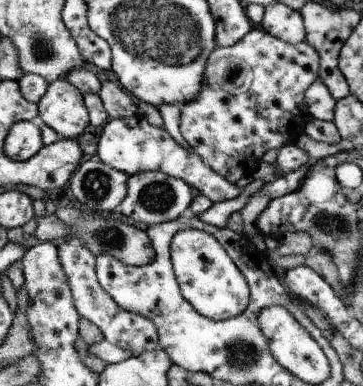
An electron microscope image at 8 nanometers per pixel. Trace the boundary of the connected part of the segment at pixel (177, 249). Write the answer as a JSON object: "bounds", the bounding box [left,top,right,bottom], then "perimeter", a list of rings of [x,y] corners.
{"bounds":[172,229,249,321],"perimeter":[[[198,229],[176,234],[172,244],[173,271],[182,296],[206,318],[219,321],[238,316],[249,303],[249,286],[224,247]]]}

